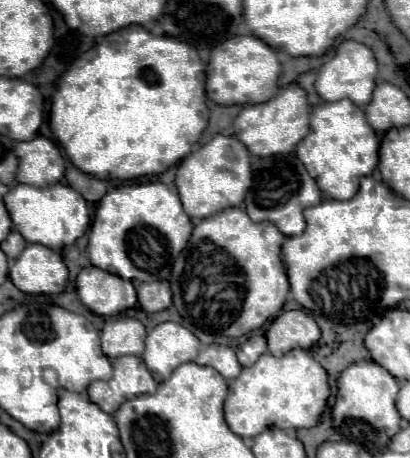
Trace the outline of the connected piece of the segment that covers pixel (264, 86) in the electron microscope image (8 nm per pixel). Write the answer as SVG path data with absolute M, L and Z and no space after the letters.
M255 35L231 37L217 45L207 67L207 97L217 105L265 103L278 93L281 65L277 53Z

